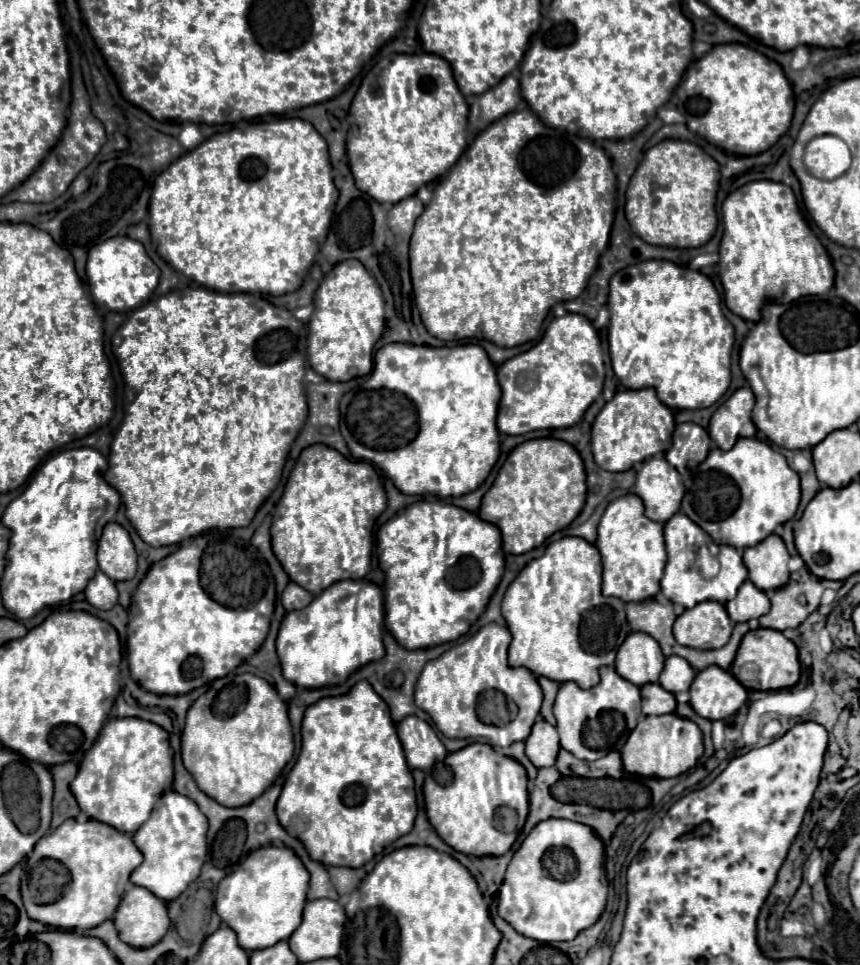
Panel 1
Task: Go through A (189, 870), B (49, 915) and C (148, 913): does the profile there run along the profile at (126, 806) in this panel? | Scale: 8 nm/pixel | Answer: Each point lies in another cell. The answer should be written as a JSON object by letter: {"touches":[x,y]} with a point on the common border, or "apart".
{"A":{"touches":[154,805]},"B":{"touches":[108,825]},"C":"apart"}

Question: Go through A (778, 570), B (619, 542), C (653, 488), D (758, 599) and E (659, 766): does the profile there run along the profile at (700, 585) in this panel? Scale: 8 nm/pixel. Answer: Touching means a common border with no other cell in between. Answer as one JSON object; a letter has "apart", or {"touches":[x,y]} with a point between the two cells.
{"A":{"touches":[744,564]},"B":{"touches":[666,557]},"C":{"touches":[671,517]},"D":{"touches":[736,592]},"E":"apart"}

